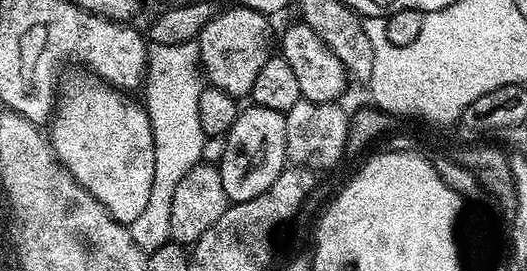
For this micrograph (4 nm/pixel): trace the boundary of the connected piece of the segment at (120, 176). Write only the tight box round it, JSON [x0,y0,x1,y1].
[49,79,155,226]

